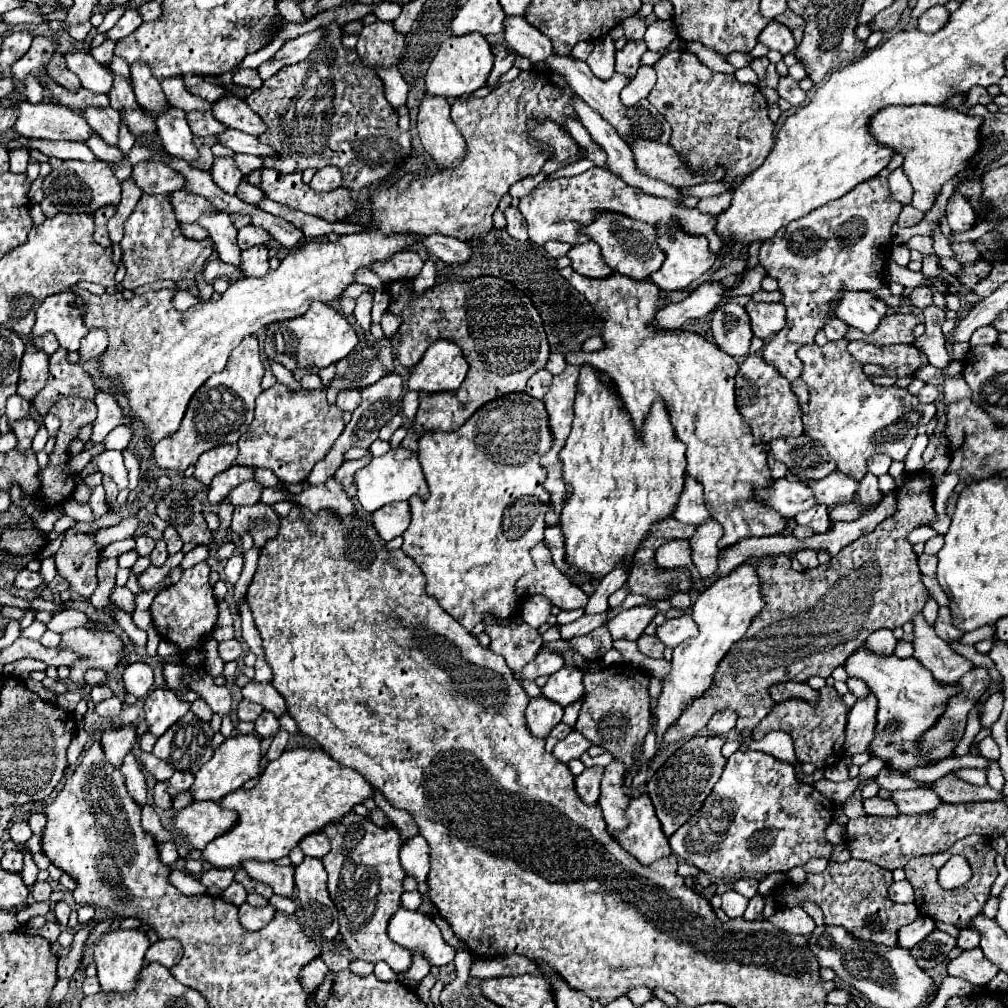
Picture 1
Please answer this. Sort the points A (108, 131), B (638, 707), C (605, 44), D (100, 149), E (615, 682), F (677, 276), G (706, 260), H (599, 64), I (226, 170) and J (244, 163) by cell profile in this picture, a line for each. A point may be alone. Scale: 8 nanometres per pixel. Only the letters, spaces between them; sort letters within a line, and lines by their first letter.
A
B E
C H
D
F G
I
J

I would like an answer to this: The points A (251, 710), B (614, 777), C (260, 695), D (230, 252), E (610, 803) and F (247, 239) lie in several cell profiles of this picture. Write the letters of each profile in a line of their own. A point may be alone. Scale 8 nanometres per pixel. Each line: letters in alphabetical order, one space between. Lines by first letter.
A
B E
C
D
F

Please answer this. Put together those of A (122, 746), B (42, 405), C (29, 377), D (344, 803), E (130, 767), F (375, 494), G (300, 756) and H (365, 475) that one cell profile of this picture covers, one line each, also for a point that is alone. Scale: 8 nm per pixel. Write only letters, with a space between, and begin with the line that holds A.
A
B
C
D G
E
F H

